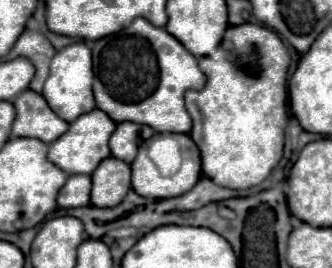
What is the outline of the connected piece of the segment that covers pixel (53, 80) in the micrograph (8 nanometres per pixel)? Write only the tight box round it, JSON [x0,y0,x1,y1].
[42,42,94,122]

